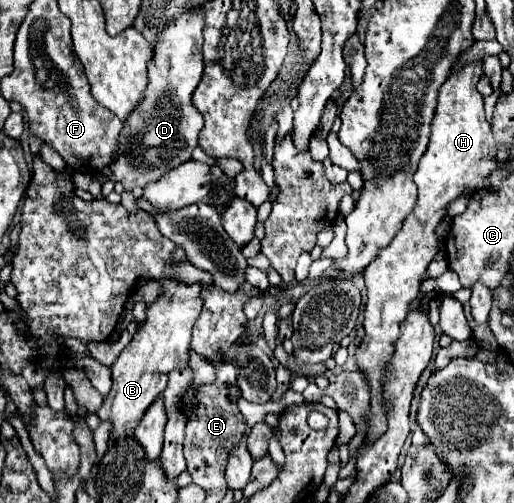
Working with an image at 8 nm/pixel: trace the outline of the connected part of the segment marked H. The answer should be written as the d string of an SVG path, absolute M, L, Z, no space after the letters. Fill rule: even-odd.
M472 62L472 64L466 64L458 74L450 74L448 80L442 84L442 90L438 94L438 110L436 110L436 116L434 116L434 122L432 122L430 144L428 144L428 148L426 148L426 152L424 152L424 156L418 164L418 170L414 172L414 184L418 186L416 206L404 218L402 228L390 240L390 244L386 248L382 248L378 258L374 262L370 262L370 266L366 266L366 270L364 270L364 280L366 280L366 288L368 288L368 302L364 306L364 330L366 330L366 334L360 342L360 346L356 348L356 366L364 374L364 380L370 388L370 410L364 416L364 424L366 424L364 446L374 444L386 432L388 404L384 400L384 378L386 378L386 370L390 366L390 358L394 356L396 340L400 338L400 322L406 320L412 300L416 300L420 296L420 284L426 276L426 270L428 270L430 262L442 250L442 238L436 234L436 228L442 224L448 204L452 200L460 198L466 188L482 190L484 188L484 178L498 164L496 162L494 134L492 134L492 128L490 128L490 124L486 122L486 116L484 116L482 96L476 90L476 82L478 82L480 74L482 74L480 62Z

